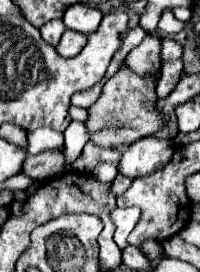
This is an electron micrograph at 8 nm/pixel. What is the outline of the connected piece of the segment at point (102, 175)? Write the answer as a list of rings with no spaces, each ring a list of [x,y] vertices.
[[[103,163],[103,165],[99,165],[99,167],[95,167],[93,171],[91,171],[91,175],[95,177],[95,179],[99,179],[99,181],[103,181],[103,183],[107,183],[107,181],[113,181],[115,177],[117,177],[117,167],[113,165],[113,163]]]

